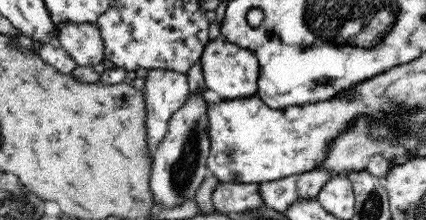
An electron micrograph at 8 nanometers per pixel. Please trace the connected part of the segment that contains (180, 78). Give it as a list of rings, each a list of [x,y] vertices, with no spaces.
[[[152,69],[147,76],[139,83],[145,97],[146,131],[145,138],[150,149],[150,155],[158,148],[160,141],[167,133],[170,117],[188,100],[191,95],[188,89],[186,73],[175,70]]]

